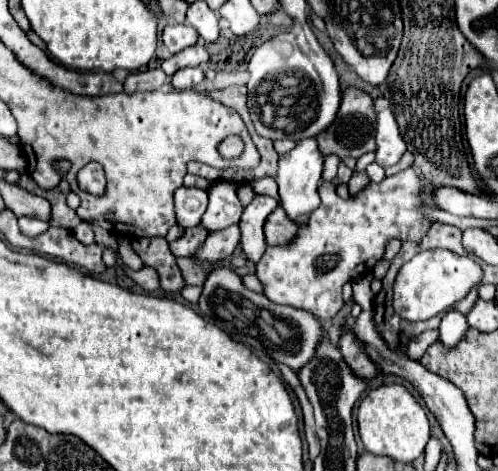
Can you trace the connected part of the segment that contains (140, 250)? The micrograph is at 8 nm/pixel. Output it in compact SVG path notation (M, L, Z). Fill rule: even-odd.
M165 237L133 239L133 249L137 251L137 255L143 259L147 267L157 269L161 287L165 291L181 291L185 287L185 281L181 277L173 253L169 251L169 243Z

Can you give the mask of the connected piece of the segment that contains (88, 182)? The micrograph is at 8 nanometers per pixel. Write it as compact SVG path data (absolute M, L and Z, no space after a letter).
M89 163L85 165L79 175L77 175L77 181L79 181L79 189L81 191L87 191L95 197L101 197L105 195L105 189L107 189L107 179L103 175L103 167L99 163Z

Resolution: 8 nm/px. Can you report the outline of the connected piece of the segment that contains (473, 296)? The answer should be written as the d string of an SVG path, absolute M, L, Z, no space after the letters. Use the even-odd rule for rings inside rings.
M475 286L471 289L471 293L463 299L463 301L459 301L459 305L455 305L455 309L459 311L459 313L463 313L463 315L467 315L471 309L473 309L473 305L475 305L475 301L479 299L479 295L477 292L478 286Z

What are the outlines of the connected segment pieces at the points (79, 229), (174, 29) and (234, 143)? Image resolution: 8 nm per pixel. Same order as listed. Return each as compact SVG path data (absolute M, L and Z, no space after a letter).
M81 221L81 223L73 229L73 235L75 235L81 243L85 243L85 245L95 243L95 233L93 233L91 225L89 225L89 223L85 223L85 221Z
M171 23L163 29L163 43L173 55L187 49L187 47L193 47L197 41L199 41L199 35L187 23L183 23L183 25Z
M229 135L219 143L219 153L227 159L240 156L243 149L245 149L245 145L243 145L243 139L239 135Z

